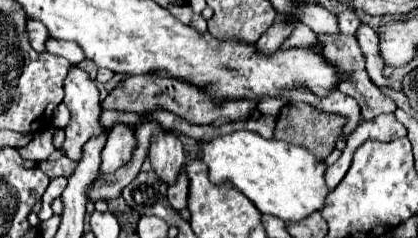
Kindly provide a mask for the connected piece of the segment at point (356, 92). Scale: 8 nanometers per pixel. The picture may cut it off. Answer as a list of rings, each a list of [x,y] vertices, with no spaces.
[[[319,33],[317,35],[317,45],[323,49],[323,55],[341,71],[341,75],[345,75],[343,81],[339,83],[339,91],[349,95],[349,97],[353,97],[359,103],[363,119],[373,119],[373,117],[377,117],[379,114],[393,113],[397,109],[395,101],[391,97],[383,95],[381,89],[369,79],[369,75],[365,71],[365,57],[363,57],[363,53],[361,53],[361,49],[357,45],[357,39],[353,35],[339,33],[339,35],[329,37],[329,35],[321,35]]]

